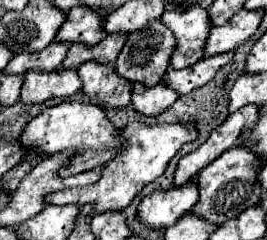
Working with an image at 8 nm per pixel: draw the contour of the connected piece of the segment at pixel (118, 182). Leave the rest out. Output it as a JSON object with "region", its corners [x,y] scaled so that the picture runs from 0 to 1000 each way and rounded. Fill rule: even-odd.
{"region":[[[491,508],[476,533],[461,533],[461,567],[476,583],[476,625],[453,633],[438,658],[401,675],[378,750],[288,783],[288,792],[236,792],[176,817],[184,850],[356,850],[348,900],[386,892],[386,883],[423,883],[423,875],[461,875],[491,850],[491,833],[581,742],[596,742],[640,658],[670,633],[670,617],[700,592],[723,592],[738,575],[738,533],[730,517],[543,517],[543,508]]]}

